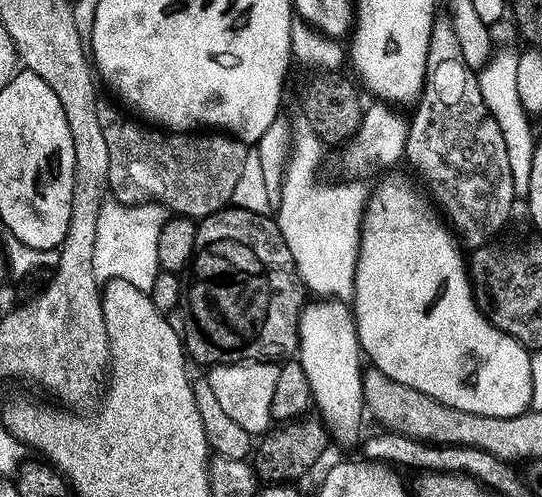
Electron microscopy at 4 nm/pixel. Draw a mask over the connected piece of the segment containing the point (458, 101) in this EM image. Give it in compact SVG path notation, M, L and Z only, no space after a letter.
M437 18L432 24L424 89L420 92L419 100L415 101L415 108L416 113L408 120L404 160L424 179L423 187L427 195L456 233L461 245L468 250L483 248L491 241L488 240L491 236L498 235L507 226L518 193L514 186L514 174L510 174L510 158L506 155L506 142L502 142L502 130L488 113L488 107L482 98L480 77L466 64L461 43L448 18Z

